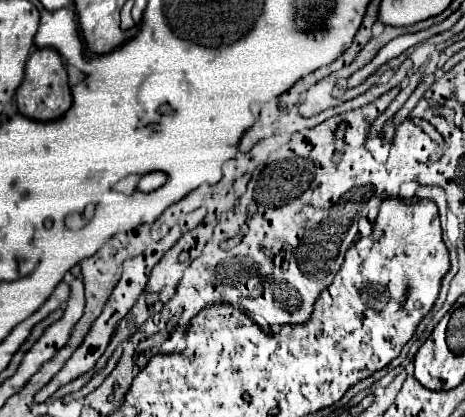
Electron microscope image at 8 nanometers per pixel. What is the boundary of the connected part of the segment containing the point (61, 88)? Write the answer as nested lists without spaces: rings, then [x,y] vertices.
[[[36,49],[26,63],[26,81],[16,93],[18,111],[34,121],[54,121],[62,117],[72,105],[72,93],[68,87],[68,75],[62,57],[54,49]]]

